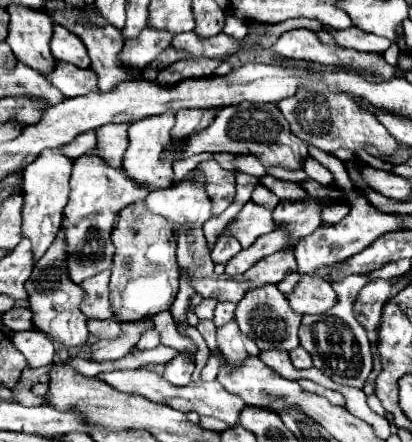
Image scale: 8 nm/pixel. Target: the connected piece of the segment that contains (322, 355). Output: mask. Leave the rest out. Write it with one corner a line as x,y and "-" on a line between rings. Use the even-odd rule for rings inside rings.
366,273
346,275
332,283
332,289
338,293
338,305
320,315
304,315
300,325
300,345
312,355
314,367
318,367
324,375
340,385
352,385
362,389
364,381
372,373
372,351
366,329
358,325
354,317
354,301
358,291
370,281

